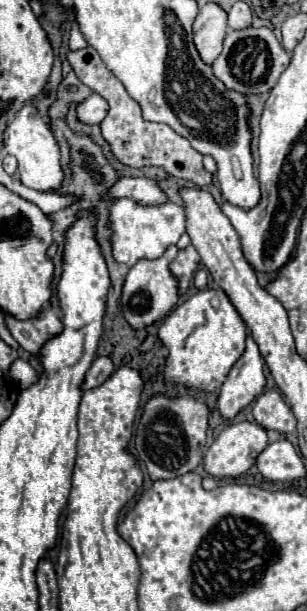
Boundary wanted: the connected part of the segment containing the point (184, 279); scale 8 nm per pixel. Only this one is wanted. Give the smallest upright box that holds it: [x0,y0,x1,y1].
[168,245,200,295]

